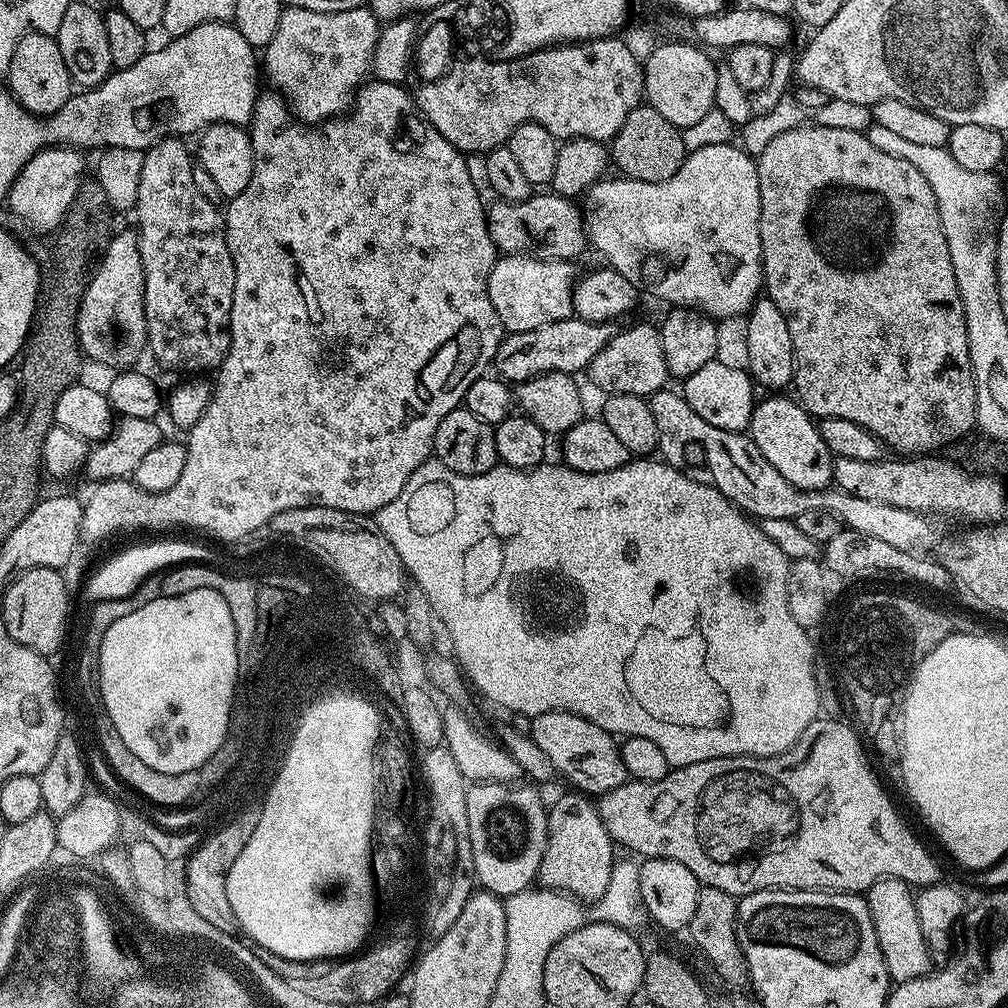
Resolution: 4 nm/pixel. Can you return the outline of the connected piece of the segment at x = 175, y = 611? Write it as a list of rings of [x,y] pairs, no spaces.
[[[192,592],[192,596],[180,594],[178,597],[157,596],[155,600],[146,602],[146,606],[138,606],[134,614],[126,614],[126,618],[118,618],[110,630],[102,638],[100,658],[98,661],[98,683],[100,697],[104,703],[103,715],[110,718],[112,728],[126,742],[136,757],[142,758],[146,766],[154,770],[162,770],[162,774],[179,772],[186,774],[194,770],[195,764],[204,761],[204,756],[212,753],[212,748],[220,745],[220,736],[224,736],[224,723],[228,721],[228,696],[232,696],[232,676],[236,676],[236,648],[232,648],[232,620],[228,620],[228,608],[224,608],[224,600],[216,596],[216,592]]]

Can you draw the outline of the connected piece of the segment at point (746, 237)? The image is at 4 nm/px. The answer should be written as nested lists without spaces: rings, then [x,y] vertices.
[[[711,144],[701,148],[693,148],[687,153],[674,178],[666,178],[666,182],[638,182],[627,178],[605,178],[593,184],[582,197],[584,228],[588,232],[588,242],[593,249],[597,248],[605,256],[607,267],[618,270],[622,278],[630,278],[632,285],[641,293],[650,292],[660,300],[665,300],[668,306],[695,308],[705,316],[712,317],[717,322],[728,320],[731,316],[743,317],[751,312],[762,292],[764,283],[764,263],[762,262],[762,238],[760,237],[760,191],[758,190],[758,170],[756,160],[744,149],[731,144]]]

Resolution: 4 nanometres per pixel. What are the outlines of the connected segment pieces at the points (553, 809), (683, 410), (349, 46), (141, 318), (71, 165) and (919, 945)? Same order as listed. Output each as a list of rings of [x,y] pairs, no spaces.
[[[575,790],[569,793],[548,808],[548,845],[546,854],[542,854],[538,884],[541,889],[566,892],[581,902],[595,902],[606,894],[612,881],[614,841],[602,822],[599,807],[587,795]]]
[[[679,391],[655,392],[648,400],[650,410],[654,414],[654,422],[658,425],[659,459],[673,466],[681,463],[684,450],[689,444],[700,445],[704,452],[704,464],[712,477],[710,483],[725,498],[736,505],[741,512],[760,520],[782,518],[795,520],[802,510],[826,510],[838,517],[841,525],[853,528],[856,532],[870,534],[881,542],[890,542],[890,546],[898,546],[898,550],[923,553],[924,548],[936,536],[936,528],[923,512],[911,512],[898,506],[890,506],[886,502],[870,502],[870,498],[858,498],[849,492],[839,490],[821,490],[819,492],[802,492],[794,487],[758,450],[751,435],[744,432],[718,430],[718,426],[710,426],[700,415],[690,410],[690,402],[686,402]]]
[[[368,6],[341,12],[285,7],[274,38],[262,50],[263,75],[284,97],[300,123],[323,124],[325,120],[345,115],[360,85],[369,79],[381,27],[381,21]]]
[[[135,231],[113,235],[104,252],[104,258],[92,275],[90,286],[80,303],[80,313],[76,315],[76,339],[80,341],[80,351],[96,364],[105,364],[111,370],[128,370],[140,355],[145,355],[148,347],[146,306],[143,304],[144,272],[140,242]]]
[[[72,146],[43,148],[34,158],[30,158],[30,162],[26,162],[26,166],[22,166],[12,189],[8,191],[7,207],[12,207],[13,214],[25,220],[34,231],[55,233],[86,176],[84,160],[79,154]]]
[[[878,878],[868,887],[866,893],[870,918],[874,922],[874,934],[878,938],[878,946],[882,952],[882,958],[886,964],[889,981],[901,984],[907,980],[913,980],[915,976],[923,976],[930,968],[930,957],[926,950],[926,940],[922,938],[922,930],[918,927],[918,912],[916,910],[916,898],[913,889],[906,882],[898,878]]]

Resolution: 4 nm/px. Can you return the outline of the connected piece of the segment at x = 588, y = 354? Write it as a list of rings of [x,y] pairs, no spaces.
[[[569,318],[550,322],[538,330],[508,332],[500,342],[500,349],[496,351],[494,368],[500,379],[513,385],[540,376],[543,372],[583,373],[594,354],[598,354],[598,350],[602,350],[602,346],[606,346],[606,342],[610,342],[617,331],[617,325],[612,322],[595,324],[579,318]]]

